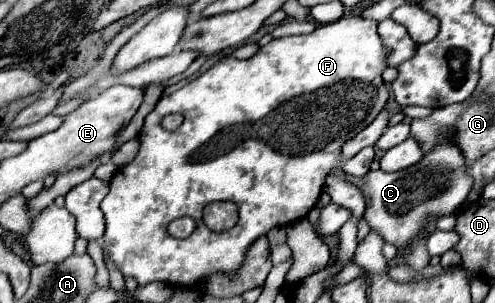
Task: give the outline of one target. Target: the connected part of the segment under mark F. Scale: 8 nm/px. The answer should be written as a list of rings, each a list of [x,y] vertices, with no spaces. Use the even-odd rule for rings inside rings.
[[[351,16],[351,18],[341,18],[337,22],[331,22],[331,24],[317,26],[307,36],[287,36],[287,38],[271,40],[269,44],[261,46],[257,50],[257,54],[251,56],[249,60],[235,60],[235,58],[219,60],[207,72],[203,72],[201,76],[187,82],[183,88],[171,92],[169,96],[167,94],[161,96],[161,100],[157,102],[153,112],[145,118],[143,130],[139,134],[139,142],[141,142],[139,154],[135,156],[133,162],[129,162],[125,168],[119,168],[115,172],[113,180],[109,182],[109,194],[101,202],[101,210],[103,210],[105,220],[107,220],[107,230],[105,230],[105,236],[103,236],[103,244],[105,244],[105,250],[111,254],[111,260],[123,272],[123,276],[133,276],[139,284],[165,282],[165,284],[171,284],[171,286],[191,286],[191,284],[201,282],[203,278],[207,278],[209,274],[215,274],[215,272],[231,274],[243,264],[245,252],[247,252],[249,244],[253,244],[253,240],[257,240],[259,236],[265,236],[275,226],[287,226],[287,224],[307,216],[307,212],[317,204],[317,198],[319,198],[319,194],[323,190],[323,184],[325,184],[325,176],[333,168],[339,168],[339,164],[341,164],[341,146],[349,138],[359,134],[365,126],[369,126],[375,120],[375,116],[387,104],[389,92],[387,92],[385,82],[381,80],[381,72],[387,68],[385,58],[387,58],[387,50],[381,44],[381,38],[377,34],[377,22],[365,20],[365,18],[359,18],[359,16]],[[173,112],[183,114],[185,120],[175,132],[167,132],[167,130],[161,128],[159,122],[161,122],[163,116],[173,114]],[[221,200],[229,200],[229,202],[235,202],[239,206],[239,222],[227,232],[211,232],[201,220],[203,208],[207,204],[211,204],[211,202],[221,202]],[[181,216],[191,216],[197,222],[195,232],[185,240],[171,238],[165,232],[167,224],[171,220],[175,220],[175,218],[181,218]]]

